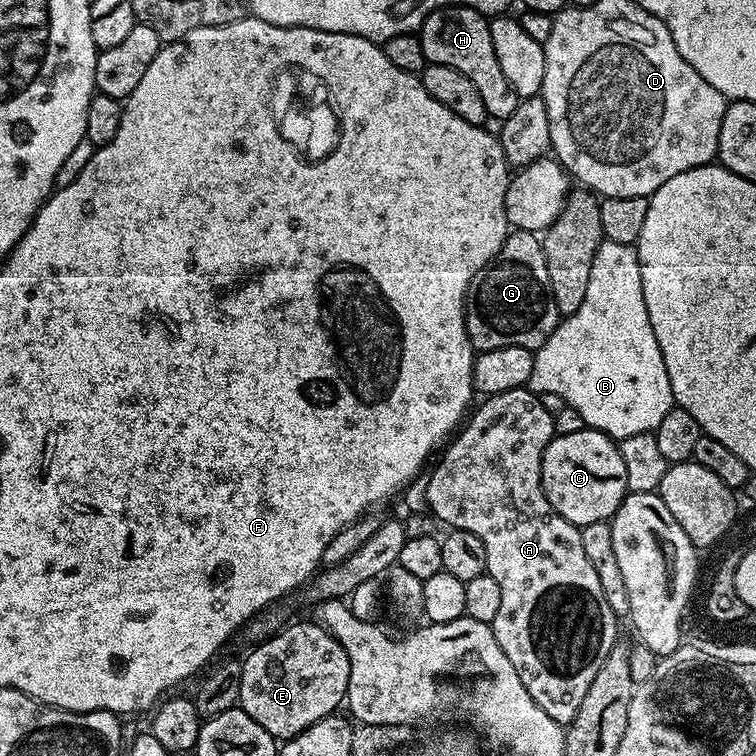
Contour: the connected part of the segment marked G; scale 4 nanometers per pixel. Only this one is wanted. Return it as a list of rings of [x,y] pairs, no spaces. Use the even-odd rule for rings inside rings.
[[[509,231],[506,242],[492,263],[476,272],[470,282],[468,296],[464,300],[464,319],[468,321],[468,337],[477,353],[498,350],[506,346],[522,346],[538,349],[550,338],[550,334],[562,317],[554,294],[550,290],[550,278],[546,274],[546,258],[541,237],[534,232]]]

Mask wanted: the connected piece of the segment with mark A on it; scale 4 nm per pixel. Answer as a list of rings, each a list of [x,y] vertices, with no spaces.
[[[527,387],[494,394],[487,397],[483,403],[484,405],[477,412],[475,409],[467,417],[466,423],[459,429],[458,434],[451,437],[450,443],[443,449],[444,457],[440,461],[439,459],[435,461],[436,469],[433,470],[432,477],[427,477],[426,480],[428,510],[441,525],[448,524],[444,526],[449,529],[470,530],[470,534],[478,534],[478,538],[482,538],[482,546],[486,546],[486,566],[488,567],[486,575],[494,578],[494,582],[498,582],[498,586],[502,589],[502,603],[491,625],[494,638],[498,638],[498,646],[502,646],[502,654],[510,658],[510,666],[518,670],[518,678],[522,678],[522,686],[526,686],[530,698],[534,698],[534,702],[538,702],[538,706],[542,706],[542,710],[546,710],[546,714],[550,714],[554,722],[566,726],[574,718],[574,714],[578,714],[578,706],[582,706],[582,698],[586,698],[586,690],[590,690],[590,682],[594,682],[594,674],[602,670],[602,662],[606,662],[606,654],[610,654],[610,650],[618,642],[618,636],[616,636],[618,617],[614,614],[614,610],[610,610],[610,605],[602,595],[602,585],[598,583],[594,566],[590,566],[590,561],[586,558],[580,528],[571,524],[566,518],[562,518],[562,514],[558,514],[554,506],[550,506],[544,493],[542,454],[556,435],[554,417],[547,413],[545,406],[542,406],[539,395],[528,391]]]

